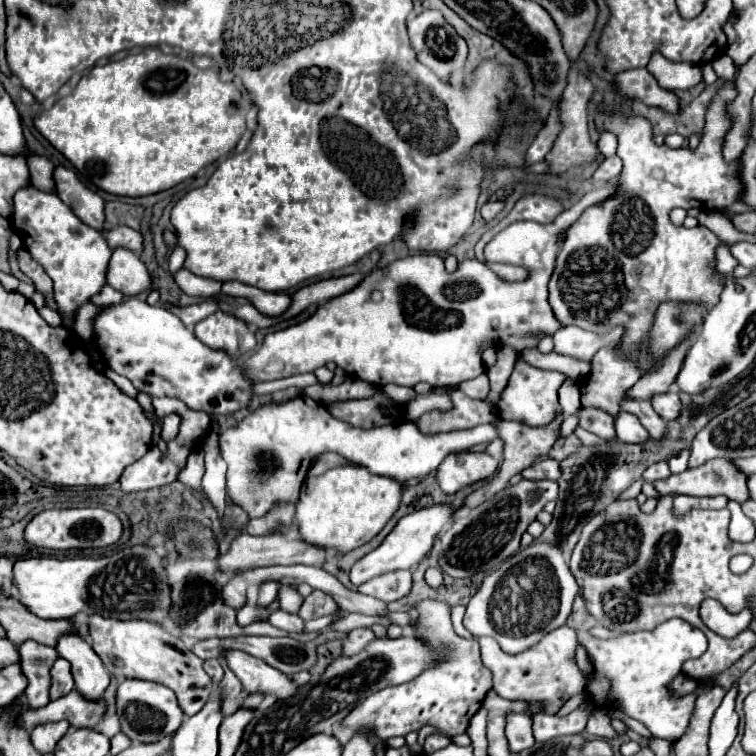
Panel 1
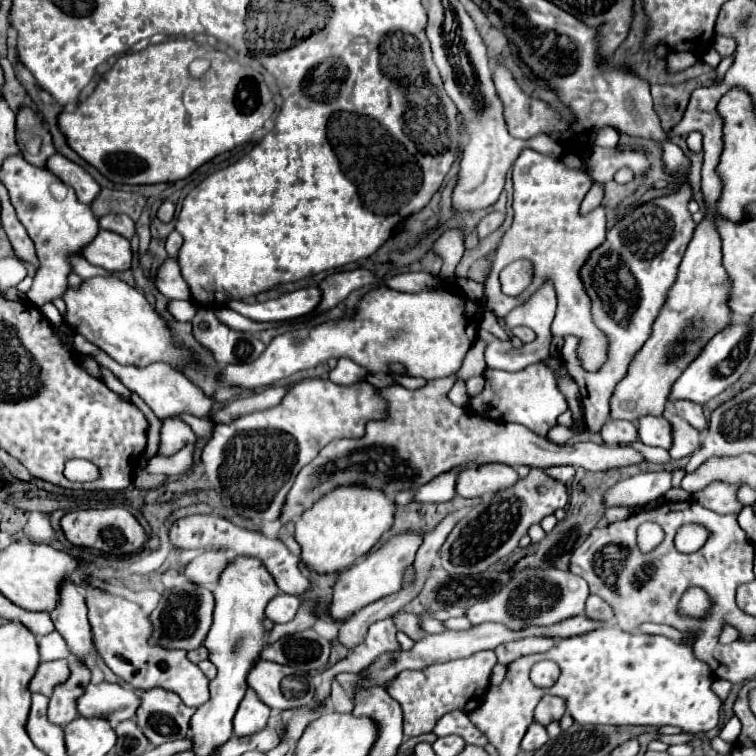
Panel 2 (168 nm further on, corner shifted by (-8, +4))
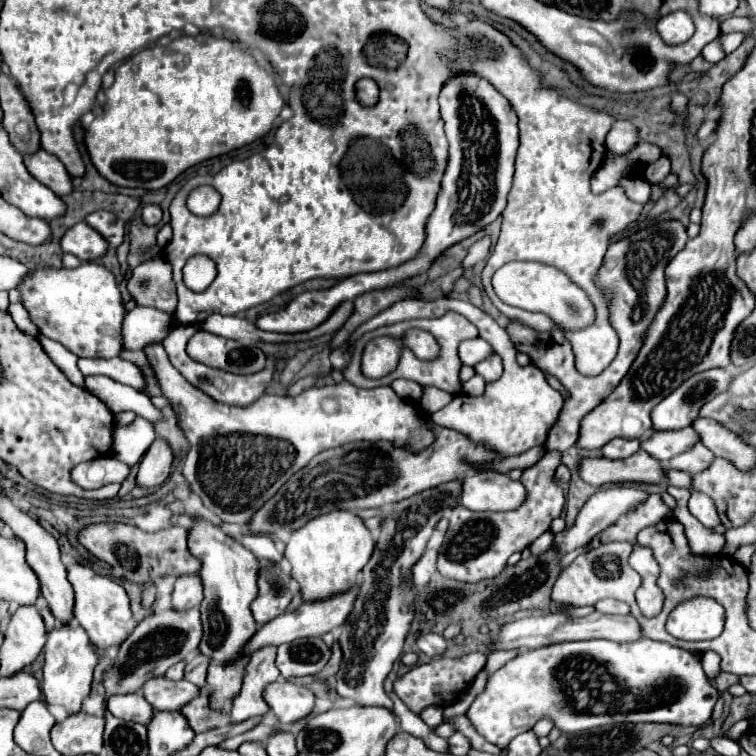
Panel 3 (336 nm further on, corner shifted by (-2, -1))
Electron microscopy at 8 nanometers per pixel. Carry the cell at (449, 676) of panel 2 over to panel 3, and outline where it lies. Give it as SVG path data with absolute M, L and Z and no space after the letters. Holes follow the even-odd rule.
M472 652L472 654L466 654L462 658L448 658L448 656L434 658L432 662L416 666L408 674L400 676L396 680L396 684L394 684L394 690L400 696L400 700L414 714L420 714L422 708L426 708L430 704L442 704L442 706L446 706L448 702L454 702L454 696L458 698L458 694L470 684L470 680L474 680L474 676L484 666L486 666L486 656L482 652Z

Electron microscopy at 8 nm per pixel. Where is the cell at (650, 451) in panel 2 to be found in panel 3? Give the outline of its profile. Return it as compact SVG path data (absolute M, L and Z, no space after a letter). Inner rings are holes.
M668 470L668 472L666 472L666 478L668 478L668 484L674 484L674 486L686 488L686 490L692 490L692 480L690 480L690 476L684 474L684 472Z

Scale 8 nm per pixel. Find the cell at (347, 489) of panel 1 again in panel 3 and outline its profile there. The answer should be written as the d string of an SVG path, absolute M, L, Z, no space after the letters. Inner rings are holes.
M336 510L332 514L314 518L308 522L308 526L292 532L284 556L290 564L292 578L300 584L304 602L318 602L354 588L358 584L362 568L372 556L372 550L374 538L364 522L352 512Z

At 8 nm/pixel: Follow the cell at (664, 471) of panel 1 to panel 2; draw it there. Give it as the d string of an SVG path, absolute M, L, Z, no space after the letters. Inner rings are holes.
M654 471L654 473L640 473L626 481L620 481L606 493L606 507L612 505L634 505L642 507L652 499L662 497L672 487L672 473L670 471Z

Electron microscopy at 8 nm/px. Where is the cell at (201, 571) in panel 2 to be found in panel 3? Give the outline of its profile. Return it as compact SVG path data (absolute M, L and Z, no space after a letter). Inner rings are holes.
M184 576L178 578L174 584L174 594L172 594L172 608L174 610L190 610L198 608L202 602L202 588L200 588L200 578L194 576Z

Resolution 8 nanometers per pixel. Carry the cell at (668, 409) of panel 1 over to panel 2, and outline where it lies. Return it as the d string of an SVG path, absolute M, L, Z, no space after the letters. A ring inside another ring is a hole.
M672 401L672 407L676 411L676 415L680 415L682 419L686 419L694 429L698 431L704 431L706 429L706 419L704 419L704 413L702 413L702 405L698 403L692 403L692 401Z

